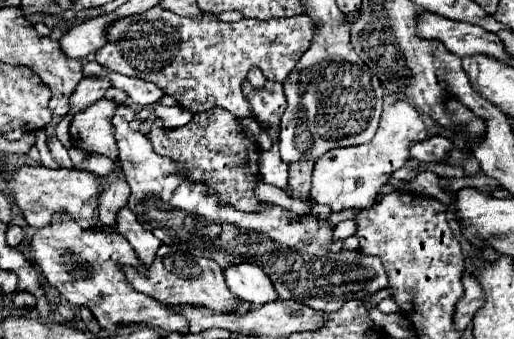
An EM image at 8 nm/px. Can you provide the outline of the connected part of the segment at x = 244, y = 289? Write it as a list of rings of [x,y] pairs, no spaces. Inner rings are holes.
[[[252,263],[232,265],[224,271],[224,275],[232,293],[238,295],[242,301],[252,303],[254,307],[260,307],[260,305],[266,305],[268,301],[278,299],[278,293],[270,277]]]

